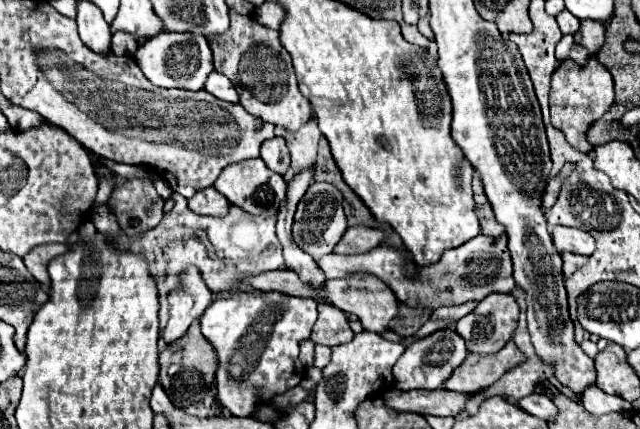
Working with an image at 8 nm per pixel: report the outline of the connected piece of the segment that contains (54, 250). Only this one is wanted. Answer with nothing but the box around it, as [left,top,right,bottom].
[24,243,70,287]

